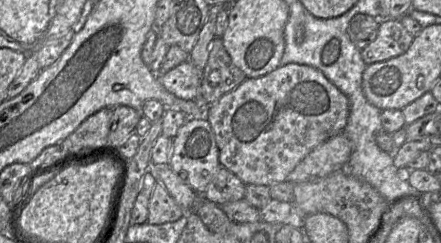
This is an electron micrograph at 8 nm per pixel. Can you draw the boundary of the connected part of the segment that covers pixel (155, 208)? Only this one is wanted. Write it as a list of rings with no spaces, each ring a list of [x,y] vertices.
[[[157,182],[149,199],[146,223],[159,225],[174,222],[185,214],[165,187],[160,182]]]

